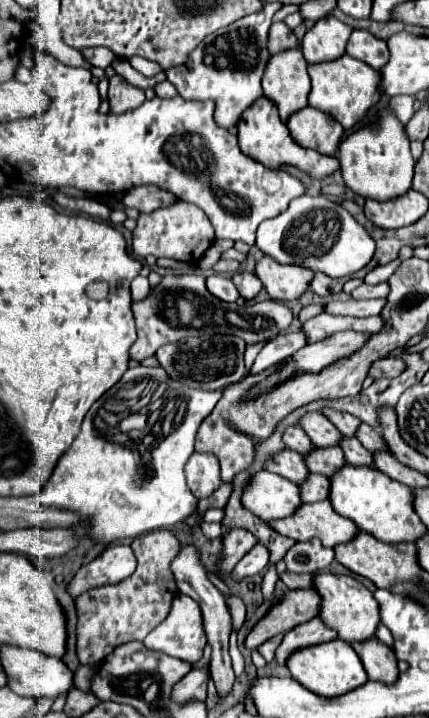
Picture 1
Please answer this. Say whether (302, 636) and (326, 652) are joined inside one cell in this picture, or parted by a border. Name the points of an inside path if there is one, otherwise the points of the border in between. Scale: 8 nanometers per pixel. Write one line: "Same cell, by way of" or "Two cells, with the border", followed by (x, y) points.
Two cells, with the border (285, 668), (289, 655), (292, 655), (294, 652), (298, 652), (302, 648), (315, 646), (316, 644), (334, 641), (338, 638)

